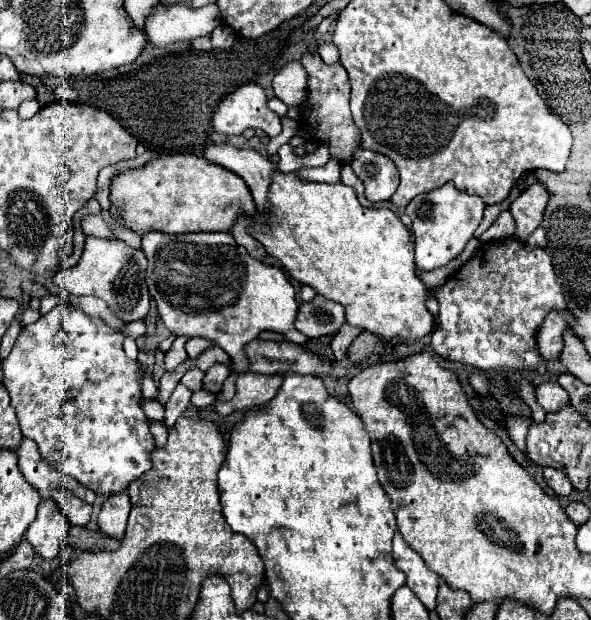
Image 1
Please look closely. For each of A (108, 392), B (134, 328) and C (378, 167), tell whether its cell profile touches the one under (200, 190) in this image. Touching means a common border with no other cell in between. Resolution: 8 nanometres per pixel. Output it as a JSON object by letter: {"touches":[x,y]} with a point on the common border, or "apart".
{"A":"apart","B":"apart","C":"apart"}

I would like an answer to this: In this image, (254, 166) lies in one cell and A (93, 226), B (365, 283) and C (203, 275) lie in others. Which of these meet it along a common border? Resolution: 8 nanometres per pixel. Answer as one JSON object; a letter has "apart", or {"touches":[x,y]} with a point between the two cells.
{"A":"apart","B":{"touches":[267,194]},"C":"apart"}

